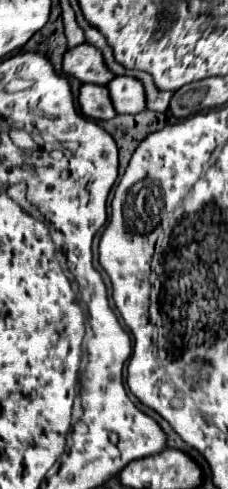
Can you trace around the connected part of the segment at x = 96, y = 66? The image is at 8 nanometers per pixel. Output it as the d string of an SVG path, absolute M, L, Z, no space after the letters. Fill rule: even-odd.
M86 42L76 48L70 48L64 54L62 70L66 74L76 76L80 82L90 82L90 84L104 84L106 86L114 78L114 74L104 64L100 50L96 50L94 46L86 44Z

